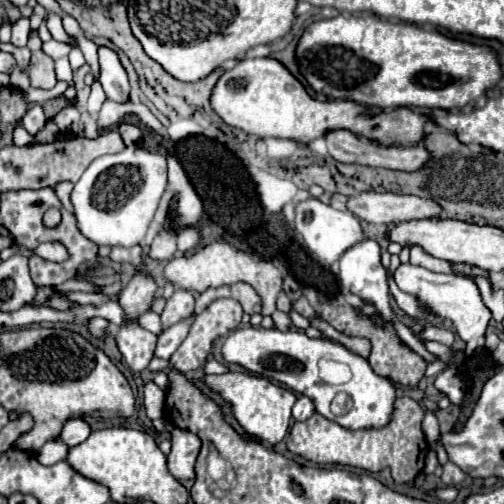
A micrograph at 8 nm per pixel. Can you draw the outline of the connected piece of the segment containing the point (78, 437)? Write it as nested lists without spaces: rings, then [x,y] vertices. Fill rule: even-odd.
[[[72,418],[62,426],[62,432],[58,434],[58,440],[72,448],[72,446],[84,442],[88,436],[90,436],[88,424],[82,418]]]

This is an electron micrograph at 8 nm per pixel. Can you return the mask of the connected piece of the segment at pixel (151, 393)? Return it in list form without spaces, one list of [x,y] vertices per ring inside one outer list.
[[[149,381],[144,386],[144,406],[146,412],[148,412],[148,418],[156,420],[163,416],[165,394],[164,392],[153,382]]]

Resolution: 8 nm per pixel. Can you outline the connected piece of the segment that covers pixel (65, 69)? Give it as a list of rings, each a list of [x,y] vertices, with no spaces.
[[[67,57],[55,61],[55,72],[58,81],[65,80],[70,86],[74,87],[73,71]]]

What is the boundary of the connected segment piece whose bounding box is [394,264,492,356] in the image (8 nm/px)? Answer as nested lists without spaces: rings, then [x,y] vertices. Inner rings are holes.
[[[400,264],[400,268],[394,272],[394,280],[400,286],[402,292],[412,294],[424,312],[438,316],[444,322],[452,322],[458,336],[466,342],[468,356],[472,356],[476,350],[484,348],[484,332],[490,324],[490,310],[484,306],[480,298],[480,290],[474,284],[474,280],[456,276],[456,274],[434,274],[426,268],[412,266],[412,264]]]

